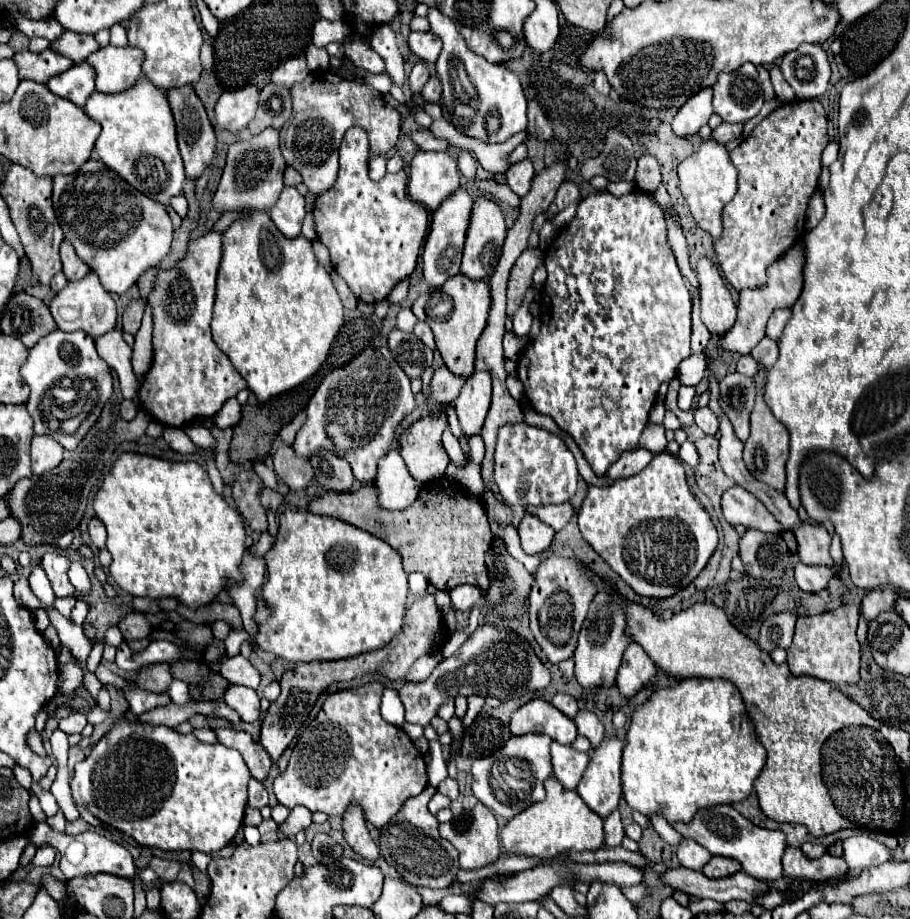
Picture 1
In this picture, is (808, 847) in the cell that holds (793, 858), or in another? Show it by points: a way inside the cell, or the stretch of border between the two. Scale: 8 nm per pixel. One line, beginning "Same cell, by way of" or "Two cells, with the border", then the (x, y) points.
Two cells, with the border (801, 848), (803, 854), (807, 858), (812, 859), (819, 859), (821, 858), (821, 856), (823, 856), (823, 854), (827, 853)

